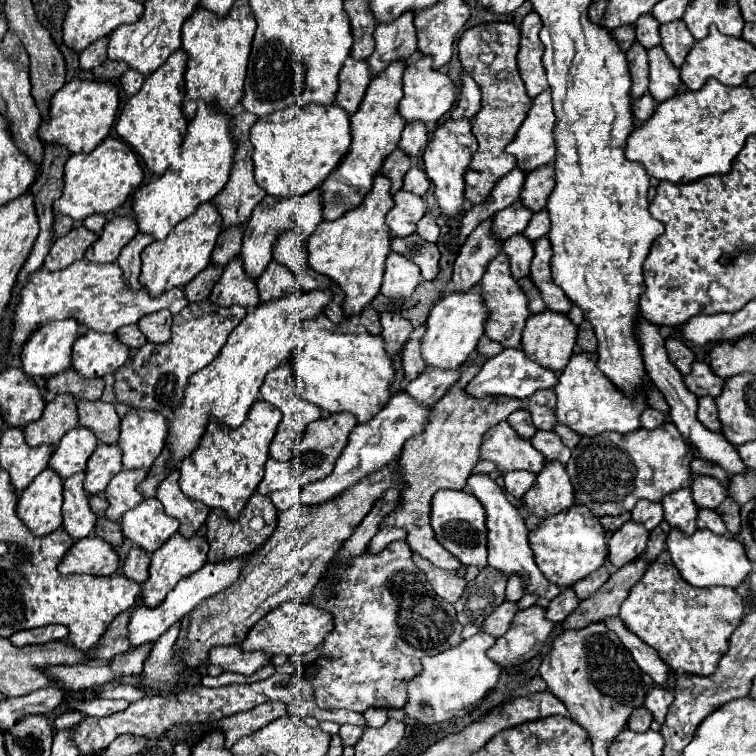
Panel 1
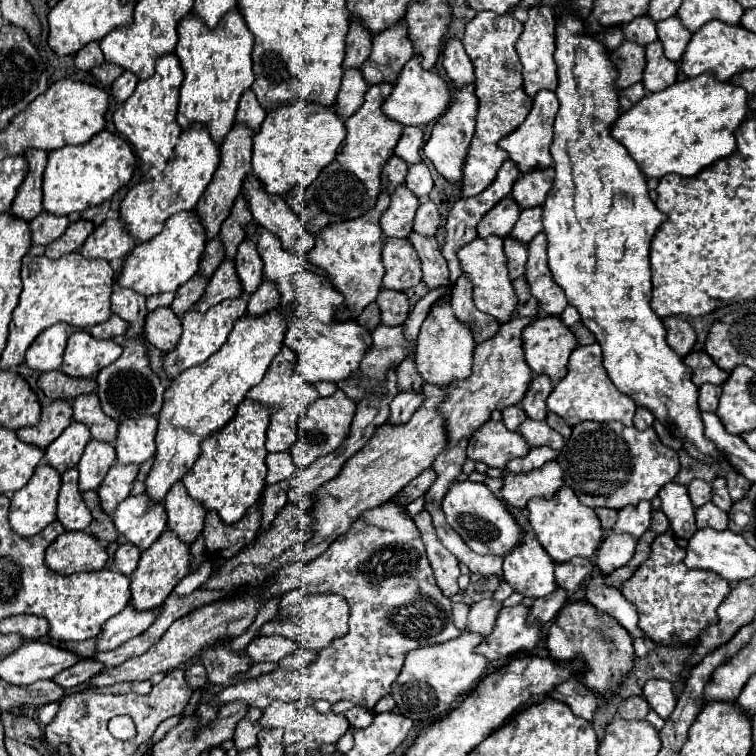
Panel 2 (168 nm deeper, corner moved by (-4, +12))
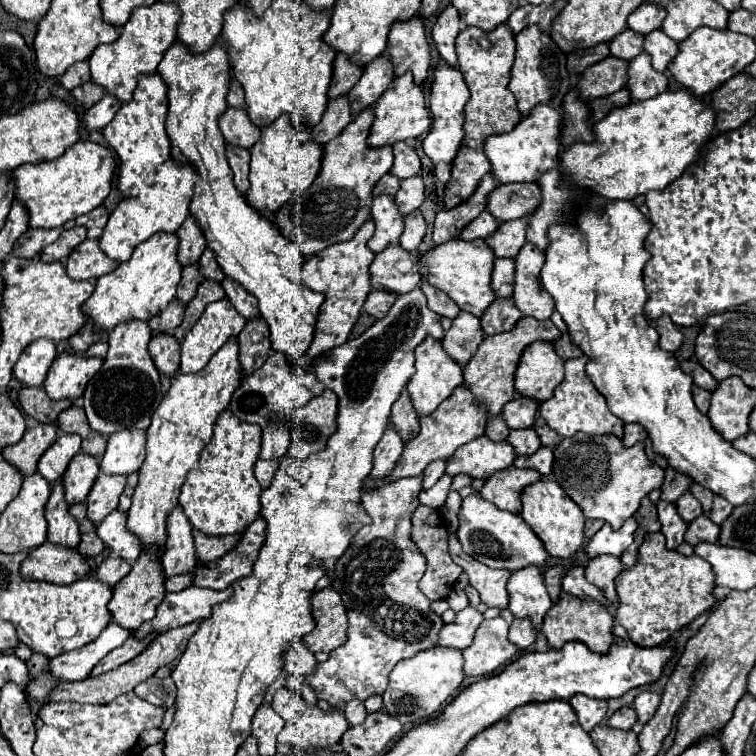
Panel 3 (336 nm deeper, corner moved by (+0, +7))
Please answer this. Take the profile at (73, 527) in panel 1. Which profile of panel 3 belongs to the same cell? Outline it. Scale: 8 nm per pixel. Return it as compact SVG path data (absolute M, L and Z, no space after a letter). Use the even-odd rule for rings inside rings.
M58 481L52 487L52 495L46 503L46 521L48 521L48 541L54 545L76 549L80 543L80 531L74 517L68 513L68 503L62 497L62 483Z

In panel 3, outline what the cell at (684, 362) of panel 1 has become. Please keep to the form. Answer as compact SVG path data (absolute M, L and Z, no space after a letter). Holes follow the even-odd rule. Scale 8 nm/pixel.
M664 313L662 317L650 321L652 327L658 331L660 335L660 347L664 351L676 351L682 345L682 333L676 329L676 325L670 321L670 317Z

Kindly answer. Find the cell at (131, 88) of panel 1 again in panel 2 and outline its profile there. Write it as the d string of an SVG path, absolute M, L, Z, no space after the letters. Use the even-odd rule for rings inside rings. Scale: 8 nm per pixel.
M126 70L126 72L122 72L120 78L116 78L116 80L112 82L112 90L110 90L110 92L112 92L112 96L114 96L118 102L124 102L128 96L132 96L136 84L138 84L138 76L136 76L134 72Z

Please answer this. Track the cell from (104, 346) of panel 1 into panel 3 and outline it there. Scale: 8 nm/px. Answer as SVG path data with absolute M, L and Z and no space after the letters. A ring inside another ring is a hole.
M62 353L54 359L52 367L48 369L44 391L52 401L60 399L74 401L84 393L86 383L94 377L94 373L98 373L100 367L102 359Z

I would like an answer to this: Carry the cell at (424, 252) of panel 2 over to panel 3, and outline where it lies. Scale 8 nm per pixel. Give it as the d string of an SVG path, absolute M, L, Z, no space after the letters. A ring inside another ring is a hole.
M422 277L422 291L428 297L430 309L434 309L436 313L440 313L440 315L444 315L448 319L454 319L460 313L458 305L454 305L454 301L450 301L450 297L446 297L446 293L434 289L424 277Z

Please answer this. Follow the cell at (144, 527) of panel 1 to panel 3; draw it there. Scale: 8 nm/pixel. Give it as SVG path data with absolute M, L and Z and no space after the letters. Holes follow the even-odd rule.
M114 509L98 527L96 527L98 537L104 541L104 545L110 551L116 551L118 557L124 561L136 561L142 553L138 537L134 537L126 529L126 513Z

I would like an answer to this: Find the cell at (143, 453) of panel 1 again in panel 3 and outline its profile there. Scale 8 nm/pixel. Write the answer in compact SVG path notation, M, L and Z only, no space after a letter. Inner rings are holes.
M118 431L108 437L106 453L100 459L100 471L106 475L130 475L140 469L144 463L144 445L146 433L144 431Z

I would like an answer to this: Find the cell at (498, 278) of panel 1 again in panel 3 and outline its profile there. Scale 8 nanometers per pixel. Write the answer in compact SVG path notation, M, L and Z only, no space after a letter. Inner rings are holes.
M454 239L426 251L420 257L420 265L426 269L426 279L430 285L444 291L462 311L480 317L484 309L494 301L494 293L490 293L494 259L496 259L494 253L490 253L490 247L484 245L482 239L474 239L474 241Z

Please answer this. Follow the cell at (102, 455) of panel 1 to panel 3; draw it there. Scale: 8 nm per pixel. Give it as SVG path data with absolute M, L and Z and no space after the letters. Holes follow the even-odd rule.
M76 453L62 475L62 485L64 485L64 499L68 505L82 503L86 495L90 493L96 477L98 477L98 459L86 457L84 453Z

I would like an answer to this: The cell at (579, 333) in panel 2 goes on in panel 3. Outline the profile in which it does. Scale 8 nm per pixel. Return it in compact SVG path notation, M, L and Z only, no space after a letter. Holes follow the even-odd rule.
M564 333L564 335L562 335L562 339L558 339L558 341L554 343L554 349L556 349L558 357L562 357L562 359L582 357L582 351L580 351L572 341L570 341L570 335L568 335L568 333Z

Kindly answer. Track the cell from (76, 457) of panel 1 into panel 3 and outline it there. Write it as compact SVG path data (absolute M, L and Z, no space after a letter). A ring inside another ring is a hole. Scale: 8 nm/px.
M60 433L60 437L50 445L50 449L38 461L38 473L48 481L54 483L66 471L70 459L80 451L80 437Z

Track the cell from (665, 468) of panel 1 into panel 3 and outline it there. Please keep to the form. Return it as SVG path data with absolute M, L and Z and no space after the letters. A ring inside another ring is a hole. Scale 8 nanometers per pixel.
M628 423L624 425L622 441L614 435L586 435L586 433L578 433L578 437L572 437L572 439L562 439L554 449L554 469L550 477L558 481L558 485L568 493L568 497L584 511L586 519L602 519L608 525L612 525L612 529L620 529L624 521L636 513L636 509L640 507L640 501L650 491L662 487L662 481L664 481L664 471L652 461L648 461L644 453L644 445L640 441L646 441L646 437L648 435L642 429L642 425Z

